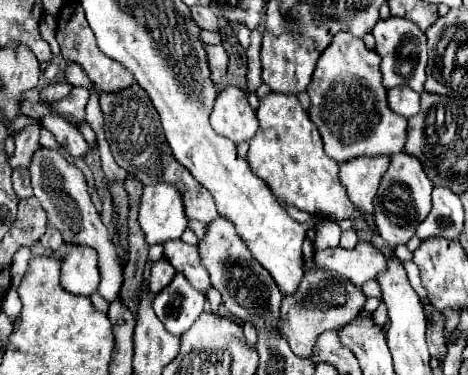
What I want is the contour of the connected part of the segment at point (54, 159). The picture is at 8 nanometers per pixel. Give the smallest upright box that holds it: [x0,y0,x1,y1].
[30,148,124,304]

